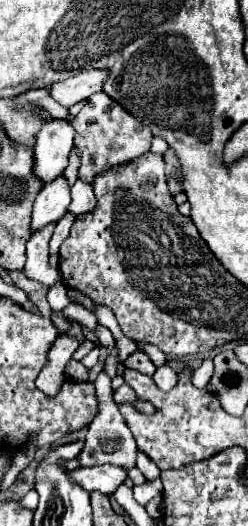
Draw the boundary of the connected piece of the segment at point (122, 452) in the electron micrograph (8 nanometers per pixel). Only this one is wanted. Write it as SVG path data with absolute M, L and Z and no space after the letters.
M104 369L98 373L98 379L96 379L94 387L96 387L96 395L98 395L98 401L100 401L100 411L94 417L94 421L90 423L88 433L86 433L86 441L84 441L84 449L80 451L80 457L76 457L76 459L80 461L80 465L104 465L104 463L110 463L110 465L120 465L120 467L130 471L132 467L136 467L138 447L136 447L136 441L134 441L130 429L126 427L120 411L116 409L116 403L112 399L110 375Z

